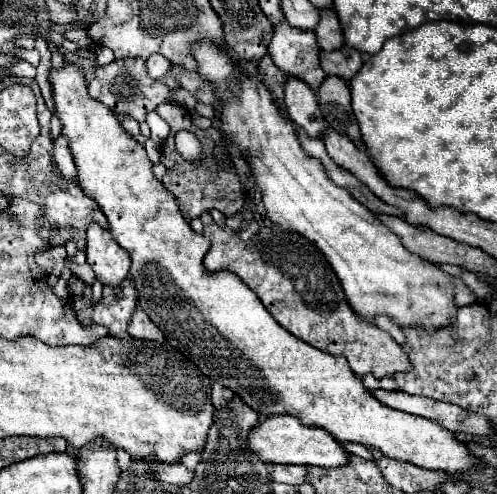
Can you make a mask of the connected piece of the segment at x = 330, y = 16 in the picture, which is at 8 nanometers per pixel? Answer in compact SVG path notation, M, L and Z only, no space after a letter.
M319 10L319 24L315 26L315 36L317 42L323 50L337 50L339 46L343 46L343 32L341 32L341 24L339 18L333 10Z

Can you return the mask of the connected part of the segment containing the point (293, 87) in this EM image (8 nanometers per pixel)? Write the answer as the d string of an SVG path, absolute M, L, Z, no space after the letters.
M289 76L285 82L285 110L291 122L301 126L309 136L321 136L327 128L319 112L317 96L299 78Z

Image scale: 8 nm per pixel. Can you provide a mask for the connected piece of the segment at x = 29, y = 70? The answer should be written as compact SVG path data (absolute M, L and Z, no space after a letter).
M19 60L17 64L13 64L9 68L1 68L1 70L7 70L11 76L23 76L23 78L33 78L35 80L35 68L25 60Z

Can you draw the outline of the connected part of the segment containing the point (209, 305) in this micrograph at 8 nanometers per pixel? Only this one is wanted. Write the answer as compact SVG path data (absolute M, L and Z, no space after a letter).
M63 66L61 70L51 70L53 84L53 100L55 112L61 120L61 134L69 138L69 148L77 164L79 184L85 194L91 196L101 210L105 212L111 236L115 242L125 248L131 256L131 280L137 288L137 304L147 312L153 324L165 334L167 342L187 354L187 358L203 370L211 380L233 390L241 400L251 406L261 416L277 416L289 414L299 418L305 426L319 426L329 430L339 442L359 442L367 448L375 448L385 456L395 460L405 460L425 470L443 470L447 474L463 474L467 470L479 468L479 458L475 458L463 442L457 440L455 434L443 430L443 426L419 418L409 416L405 412L397 412L381 404L361 382L361 378L349 368L349 362L343 356L331 356L327 352L315 350L305 342L299 342L293 334L287 334L283 326L279 326L255 294L229 270L207 272L203 268L203 256L209 250L209 238L191 230L189 222L181 218L177 208L177 200L163 190L163 184L151 172L151 160L145 154L145 148L129 136L115 114L93 100L87 94L87 84L83 80L83 72L75 66Z

